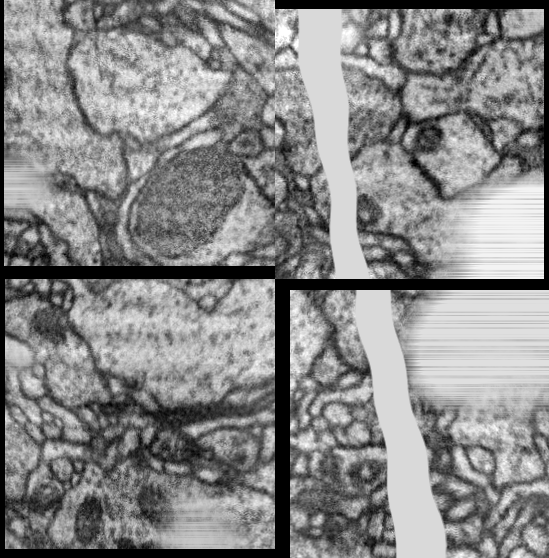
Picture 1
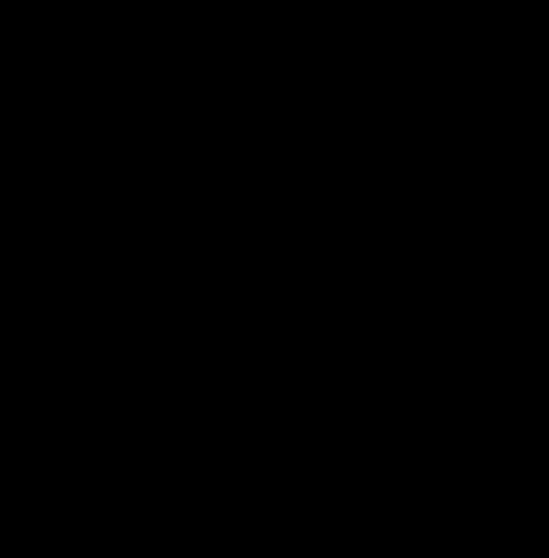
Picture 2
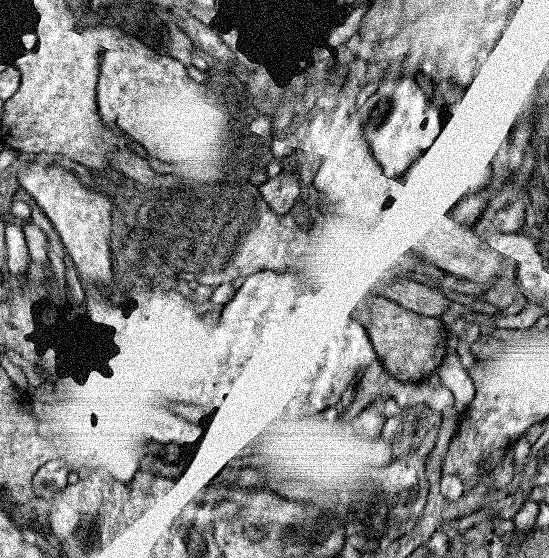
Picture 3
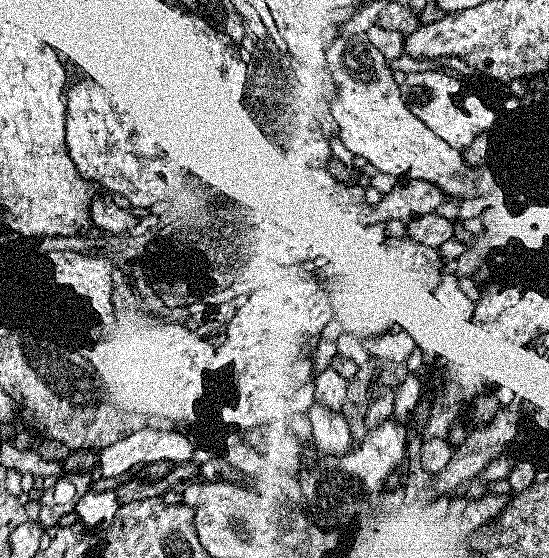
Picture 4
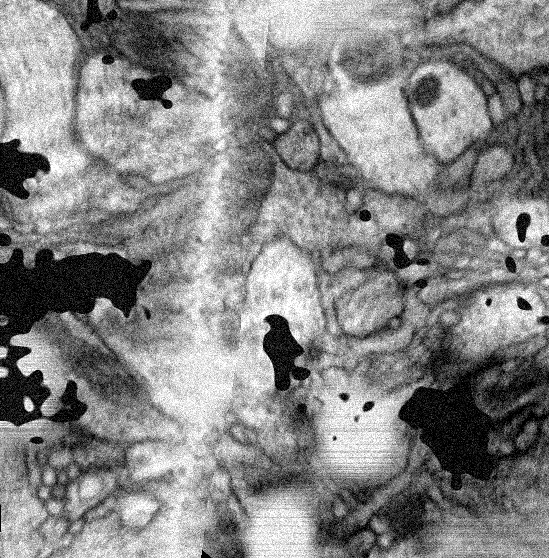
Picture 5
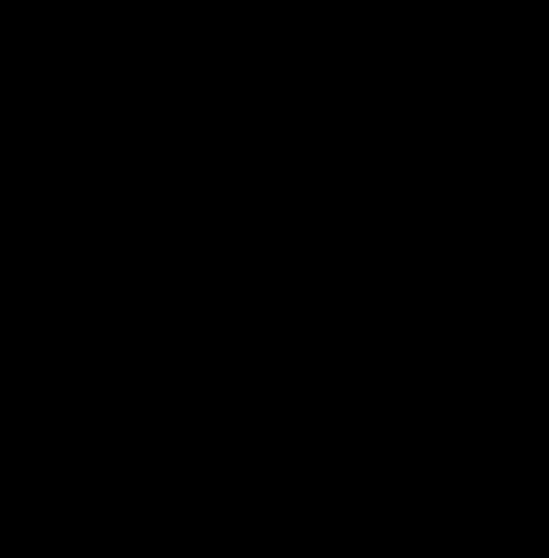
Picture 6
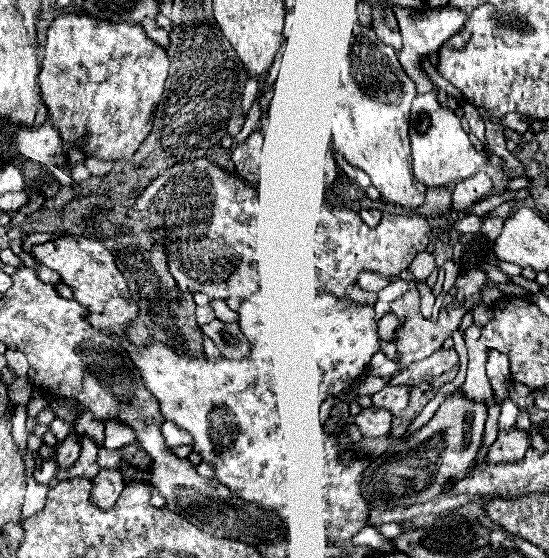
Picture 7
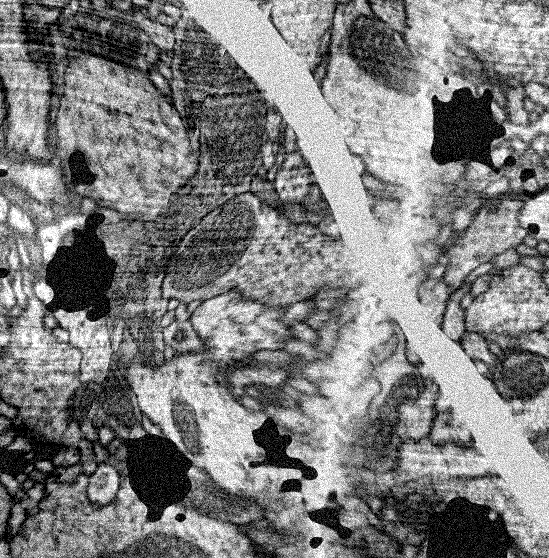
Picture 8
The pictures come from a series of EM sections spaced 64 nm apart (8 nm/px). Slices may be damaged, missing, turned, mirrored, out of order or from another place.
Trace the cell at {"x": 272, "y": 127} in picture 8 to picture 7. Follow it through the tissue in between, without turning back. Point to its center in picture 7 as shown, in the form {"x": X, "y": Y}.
{"x": 251, "y": 92}

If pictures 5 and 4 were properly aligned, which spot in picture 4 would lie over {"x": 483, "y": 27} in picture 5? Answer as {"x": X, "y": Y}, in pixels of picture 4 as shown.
{"x": 467, "y": 37}

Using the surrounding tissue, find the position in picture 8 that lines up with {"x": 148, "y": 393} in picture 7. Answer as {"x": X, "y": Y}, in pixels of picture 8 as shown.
{"x": 126, "y": 394}

